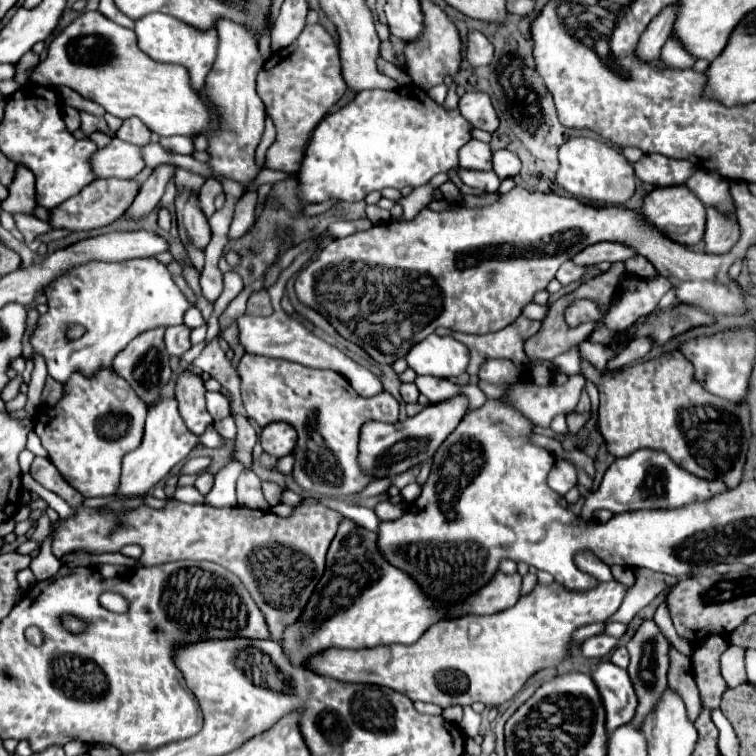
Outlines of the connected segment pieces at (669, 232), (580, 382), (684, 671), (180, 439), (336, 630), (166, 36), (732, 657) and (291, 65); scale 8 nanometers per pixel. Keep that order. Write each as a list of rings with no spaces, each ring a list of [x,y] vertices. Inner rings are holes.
[[[670,186],[670,188],[654,188],[644,196],[642,216],[646,222],[650,222],[658,232],[662,232],[666,238],[682,244],[692,246],[698,244],[704,236],[704,224],[706,224],[706,210],[704,204],[686,188],[686,186]]]
[[[570,376],[568,384],[556,386],[556,384],[546,384],[538,386],[530,380],[520,378],[516,384],[508,386],[508,390],[514,390],[510,396],[510,404],[524,414],[532,424],[540,428],[548,428],[550,420],[556,414],[566,414],[568,410],[572,412],[580,400],[580,390],[584,388],[584,378],[582,376]]]
[[[670,648],[670,670],[668,670],[668,686],[682,698],[686,712],[690,714],[690,722],[696,720],[698,712],[702,710],[702,700],[700,700],[700,692],[694,686],[694,676],[692,676],[692,668],[686,662],[686,658]]]
[[[166,398],[166,400],[150,406],[142,444],[136,450],[132,450],[130,454],[126,454],[124,460],[122,460],[122,482],[120,482],[118,494],[130,498],[130,496],[140,496],[144,492],[150,492],[156,486],[156,482],[166,478],[168,472],[180,460],[184,460],[190,454],[190,450],[194,448],[196,442],[202,442],[208,448],[222,448],[224,446],[223,438],[215,430],[213,424],[207,428],[207,431],[202,436],[194,436],[186,428],[186,424],[182,422],[176,398]]]
[[[344,520],[338,528],[336,538],[330,544],[328,558],[326,558],[326,570],[322,578],[318,580],[318,586],[314,588],[314,594],[310,596],[304,614],[292,624],[286,626],[280,646],[296,668],[306,668],[306,660],[310,656],[318,656],[330,648],[376,648],[380,644],[412,644],[416,642],[434,622],[442,620],[446,614],[438,610],[438,606],[422,594],[418,584],[404,574],[402,570],[390,566],[376,548],[376,534],[360,528],[352,520]]]
[[[156,12],[156,14],[146,14],[144,18],[136,20],[134,32],[138,36],[138,46],[142,52],[146,52],[156,62],[174,62],[174,64],[186,66],[190,72],[192,86],[198,92],[202,90],[204,78],[210,72],[214,58],[218,54],[218,32],[216,32],[216,28],[198,30],[198,28],[194,28],[182,20],[176,20],[170,14],[158,14]]]
[[[730,644],[725,651],[725,661],[720,661],[721,674],[728,688],[736,688],[746,682],[744,670],[744,648]]]
[[[306,26],[290,46],[272,52],[258,74],[258,94],[278,132],[276,142],[268,148],[266,168],[286,174],[298,172],[308,132],[342,98],[344,90],[336,42],[322,26]]]

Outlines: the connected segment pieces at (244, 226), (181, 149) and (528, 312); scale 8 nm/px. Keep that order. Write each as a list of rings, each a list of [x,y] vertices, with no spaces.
[[[246,192],[238,200],[236,212],[234,212],[234,220],[232,220],[232,226],[230,226],[230,238],[240,238],[254,224],[256,202],[258,202],[258,194],[256,192]]]
[[[170,136],[170,138],[160,138],[160,144],[164,148],[170,148],[178,154],[194,154],[194,142],[186,136]]]
[[[528,302],[526,306],[524,306],[524,310],[522,310],[522,314],[526,316],[526,318],[532,318],[532,320],[544,320],[546,318],[546,312],[548,312],[548,306],[544,304],[536,304],[536,302]]]

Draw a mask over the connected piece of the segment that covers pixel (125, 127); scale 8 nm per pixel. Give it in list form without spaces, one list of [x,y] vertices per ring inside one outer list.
[[[128,118],[124,120],[124,124],[120,126],[120,130],[116,132],[116,136],[124,142],[130,142],[134,146],[146,146],[150,142],[150,130],[142,124],[142,120],[138,118]]]

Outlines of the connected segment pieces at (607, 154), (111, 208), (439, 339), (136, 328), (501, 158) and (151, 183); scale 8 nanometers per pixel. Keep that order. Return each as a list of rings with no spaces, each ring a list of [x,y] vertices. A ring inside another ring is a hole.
[[[570,138],[560,146],[560,168],[556,182],[574,198],[600,202],[600,204],[624,204],[636,190],[634,168],[628,160],[616,152],[616,148],[592,138]]]
[[[116,178],[94,180],[90,186],[82,188],[80,194],[68,198],[66,202],[62,202],[54,210],[50,210],[48,224],[54,230],[70,230],[70,232],[102,228],[102,226],[114,222],[116,218],[120,218],[128,210],[136,192],[138,192],[138,184],[134,180],[116,180]]]
[[[430,334],[426,340],[418,342],[406,356],[408,366],[416,374],[452,378],[466,372],[470,360],[470,350],[466,344],[450,336]]]
[[[156,258],[86,262],[58,276],[46,286],[44,294],[50,310],[40,316],[38,328],[30,336],[30,344],[46,358],[48,374],[58,382],[66,382],[76,370],[94,374],[98,368],[110,366],[114,356],[138,334],[154,326],[180,324],[186,310],[194,306],[176,286],[168,268]],[[76,322],[86,326],[86,334],[80,340],[66,340],[66,328]]]
[[[496,150],[492,162],[494,162],[494,172],[498,174],[500,180],[514,178],[520,172],[520,158],[510,150]]]
[[[160,164],[160,166],[156,166],[152,170],[150,178],[142,184],[142,188],[140,188],[134,204],[128,210],[128,216],[134,216],[136,218],[136,216],[144,216],[150,210],[154,210],[158,206],[162,194],[164,194],[166,184],[174,178],[176,168],[178,166],[174,166],[174,164]]]

